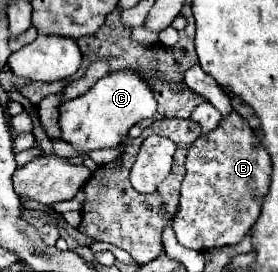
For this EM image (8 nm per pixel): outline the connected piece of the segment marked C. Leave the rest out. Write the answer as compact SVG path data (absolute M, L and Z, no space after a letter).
M119 68L105 74L87 94L61 104L61 140L69 142L81 154L89 154L97 148L117 148L121 136L125 136L133 124L143 118L153 118L157 112L155 92L149 86L151 84L147 84L147 80L143 80L143 76L133 68Z

